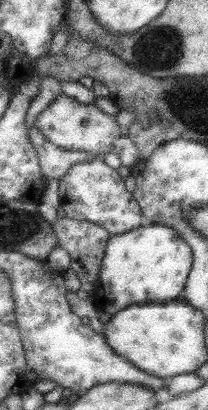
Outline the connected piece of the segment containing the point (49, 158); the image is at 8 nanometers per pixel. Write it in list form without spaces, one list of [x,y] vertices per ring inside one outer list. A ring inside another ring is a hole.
[[[35,126],[29,129],[28,138],[36,151],[45,184],[48,180],[59,180],[75,164],[82,164],[82,162],[99,156],[58,148],[55,144],[48,142]]]

